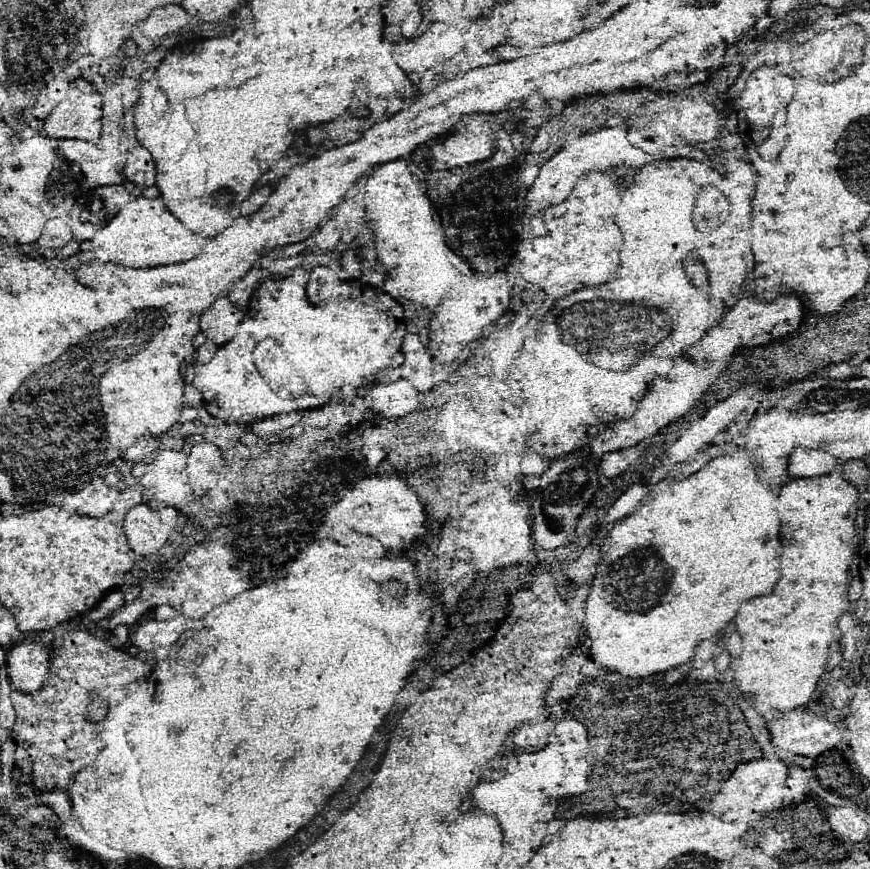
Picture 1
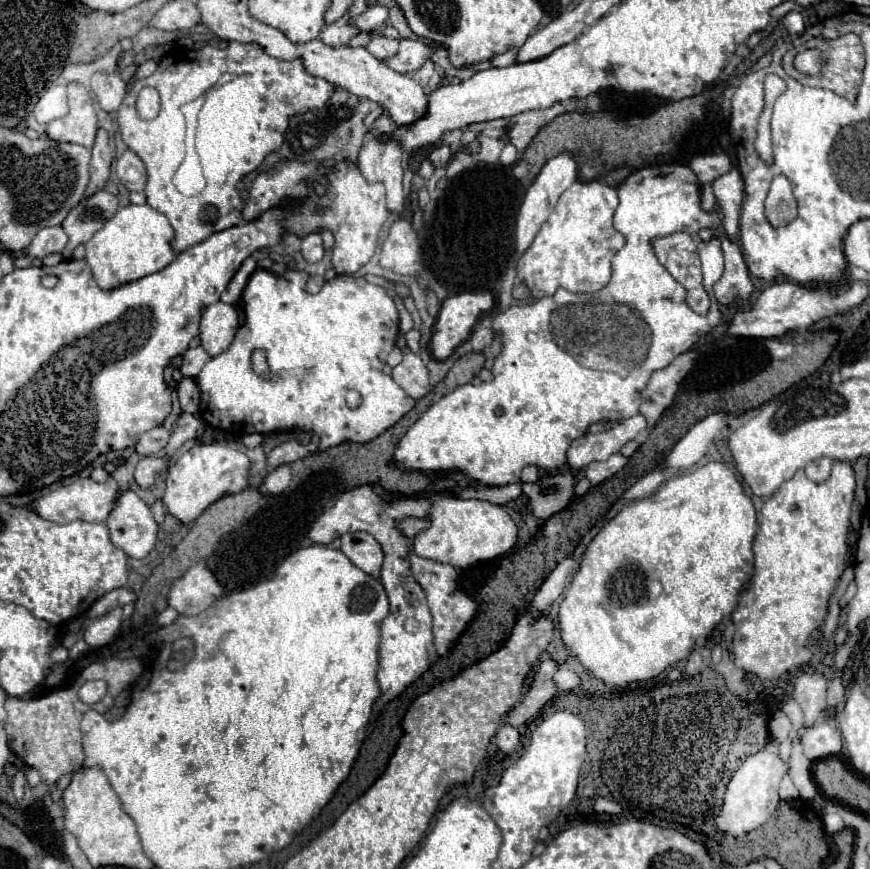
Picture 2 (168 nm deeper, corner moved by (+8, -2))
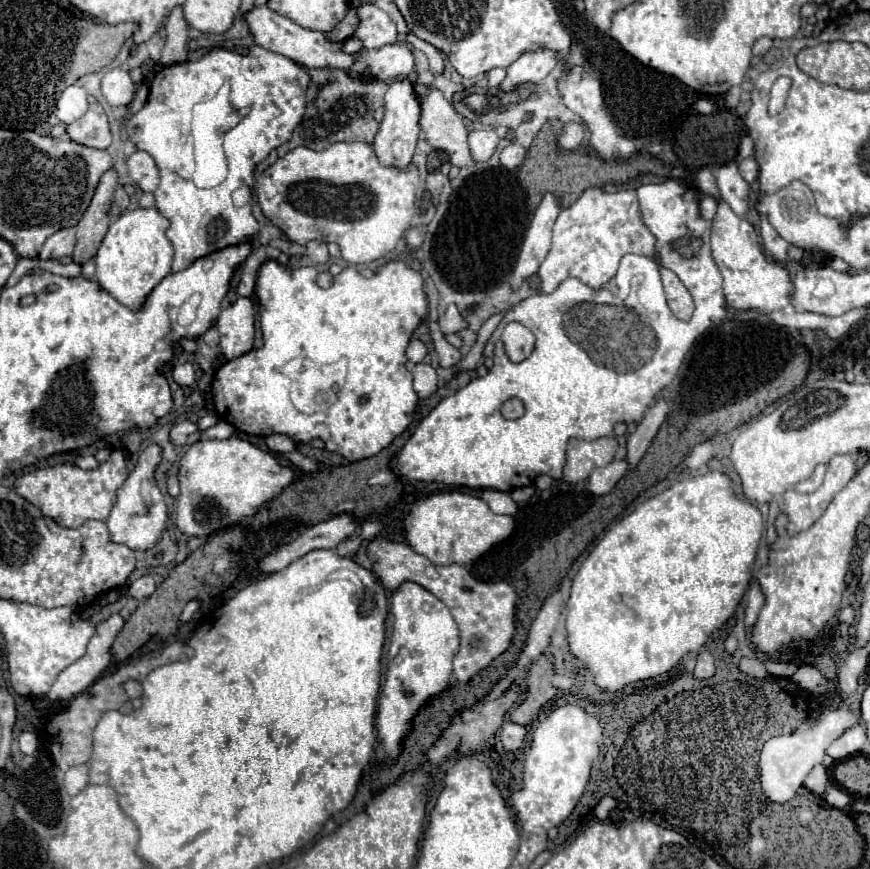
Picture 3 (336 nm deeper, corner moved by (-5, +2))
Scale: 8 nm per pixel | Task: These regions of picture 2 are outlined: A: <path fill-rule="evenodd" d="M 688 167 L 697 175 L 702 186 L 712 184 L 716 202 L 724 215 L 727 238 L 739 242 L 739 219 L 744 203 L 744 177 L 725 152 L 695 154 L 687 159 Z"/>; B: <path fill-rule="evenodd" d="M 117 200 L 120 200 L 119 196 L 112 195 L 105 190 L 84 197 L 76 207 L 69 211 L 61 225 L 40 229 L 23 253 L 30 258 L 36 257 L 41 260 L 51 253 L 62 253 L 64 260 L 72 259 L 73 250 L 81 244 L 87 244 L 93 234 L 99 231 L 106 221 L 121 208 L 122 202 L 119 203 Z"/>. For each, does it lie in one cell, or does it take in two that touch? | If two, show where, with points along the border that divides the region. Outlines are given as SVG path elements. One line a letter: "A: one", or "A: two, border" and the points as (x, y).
A: two, border (734, 165), (722, 174), (711, 183)
B: two, border (61, 225), (60, 227), (67, 237), (62, 252)

